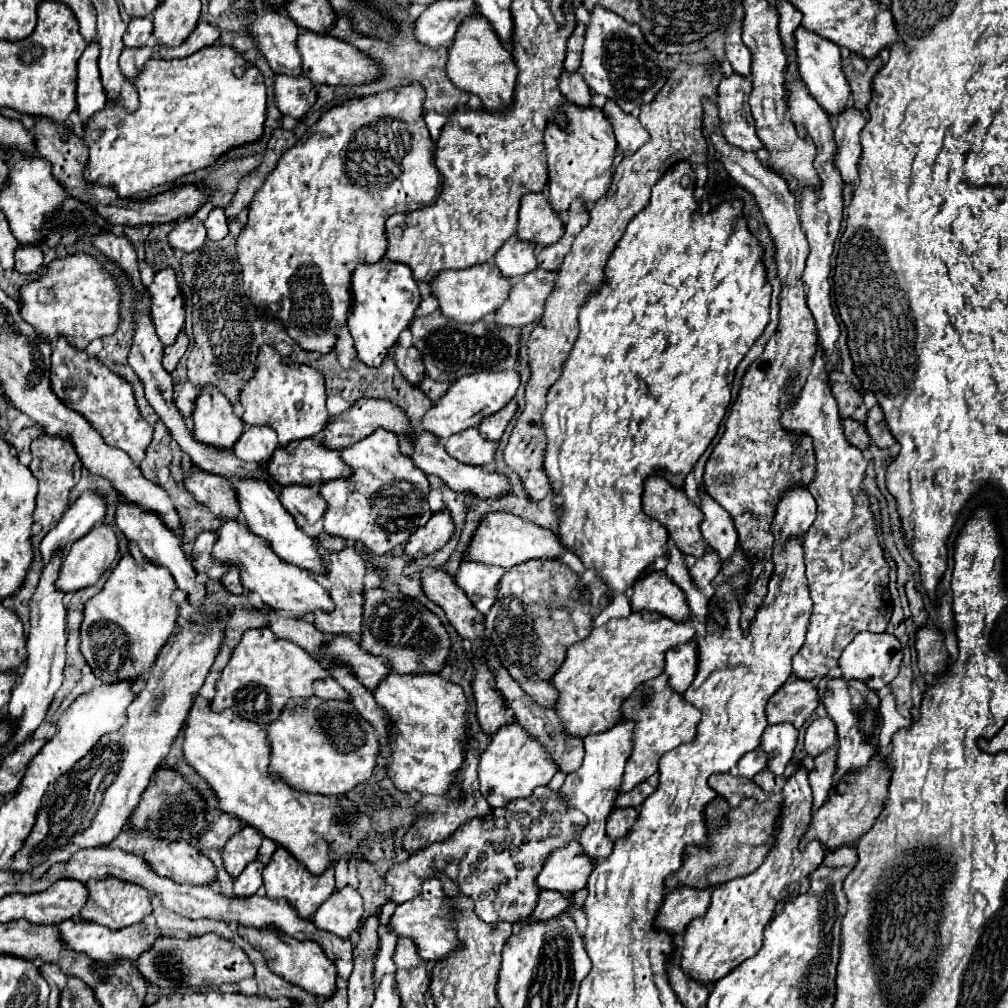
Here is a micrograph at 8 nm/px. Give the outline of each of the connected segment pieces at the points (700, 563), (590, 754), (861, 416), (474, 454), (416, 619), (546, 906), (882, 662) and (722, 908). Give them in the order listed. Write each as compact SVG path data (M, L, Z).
M708 549L706 555L700 559L686 557L686 563L688 563L688 573L692 577L692 583L700 591L704 591L712 583L712 579L720 573L720 567L722 567L722 561L716 559L716 553L712 549Z
M620 723L610 731L596 733L584 739L584 745L586 745L584 763L578 771L566 775L566 781L560 791L562 801L566 803L568 809L580 809L588 817L588 823L576 833L576 841L580 843L582 853L594 863L602 863L612 851L612 841L606 837L606 817L614 809L616 787L620 785L624 763L632 749L632 729L634 729L634 723Z
M850 381L844 383L834 383L832 393L838 401L838 409L840 409L840 417L842 419L856 419L856 421L864 421L866 419L866 405L862 401L862 395L856 391L856 387Z
M476 427L462 431L462 433L456 433L446 441L446 451L454 459L468 463L468 465L476 465L476 467L490 465L496 449L498 449L498 443L482 439Z
M394 587L364 591L360 647L374 657L384 657L396 673L438 673L448 657L450 639L440 619L420 601Z
M540 891L536 909L526 917L522 923L536 923L536 921L548 921L560 915L564 909L568 909L568 899L562 893L556 891Z
M862 631L860 635L856 635L856 639L852 639L852 643L844 649L844 653L840 657L842 675L846 679L860 679L862 683L872 687L874 691L886 687L898 675L900 663L902 663L902 645L890 633Z
M800 765L798 771L786 779L782 793L784 803L774 829L774 843L764 863L746 877L732 879L714 887L712 903L706 915L692 919L684 931L680 965L700 983L714 983L742 961L754 957L760 951L762 931L774 915L776 901L790 899L808 891L808 875L824 861L826 851L816 841L808 843L804 851L798 849L798 843L812 821L812 791L808 785L808 769L804 765Z

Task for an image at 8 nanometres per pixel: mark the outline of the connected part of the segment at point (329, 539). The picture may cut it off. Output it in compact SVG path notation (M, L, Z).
M320 533L316 539L318 539L320 549L324 549L324 551L340 551L344 547L344 539L336 539L328 533Z

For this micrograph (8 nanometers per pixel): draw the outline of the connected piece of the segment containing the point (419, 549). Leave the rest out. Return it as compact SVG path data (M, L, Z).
M426 523L418 527L416 533L410 535L406 545L402 545L408 559L418 559L430 555L444 547L444 543L452 537L454 523Z

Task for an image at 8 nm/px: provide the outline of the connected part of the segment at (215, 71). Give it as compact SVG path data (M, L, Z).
M210 45L210 47L202 47L198 53L194 53L192 57L184 57L184 59L150 59L144 67L144 71L140 71L136 77L128 79L136 91L138 91L138 97L140 97L140 105L136 111L126 111L124 105L118 101L118 99L108 99L104 109L102 111L96 111L88 123L84 125L84 141L88 144L90 149L90 155L88 155L88 163L86 163L86 169L84 169L84 179L86 183L90 185L98 185L98 187L110 187L114 189L122 199L130 199L134 197L136 193L142 193L142 191L150 191L158 185L166 185L166 183L172 183L176 181L178 177L186 175L186 173L192 173L200 167L208 167L212 165L222 153L226 153L228 149L232 147L238 147L238 145L244 145L244 143L250 143L250 141L256 141L262 137L262 127L264 127L264 119L266 119L266 87L264 87L264 79L262 75L258 73L256 67L248 65L240 55L234 53L234 49L230 47L222 47L222 45Z

